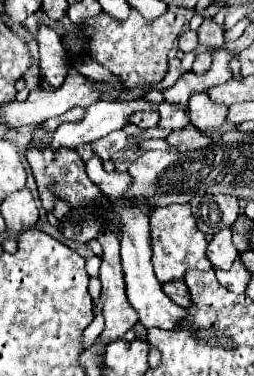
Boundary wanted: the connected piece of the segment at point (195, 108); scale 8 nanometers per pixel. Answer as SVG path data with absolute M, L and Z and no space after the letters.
M196 92L192 94L192 98L188 100L188 108L190 108L190 120L198 130L220 130L222 122L226 120L228 108L214 104L206 92Z

